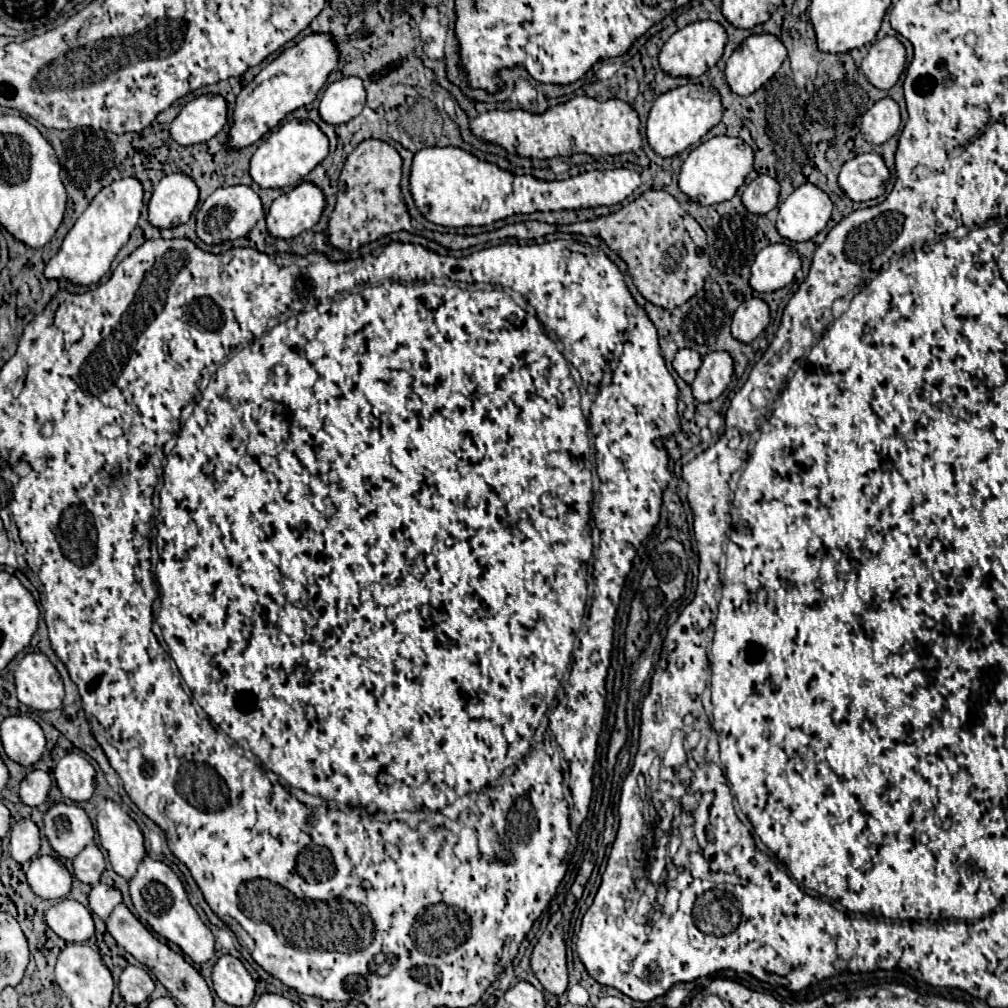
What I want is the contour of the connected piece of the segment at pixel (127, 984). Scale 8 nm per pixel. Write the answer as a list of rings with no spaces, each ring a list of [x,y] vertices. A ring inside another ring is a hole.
[[[128,965],[120,975],[118,989],[120,989],[126,1003],[138,1005],[138,1003],[146,1001],[148,995],[154,991],[154,981],[144,967]]]

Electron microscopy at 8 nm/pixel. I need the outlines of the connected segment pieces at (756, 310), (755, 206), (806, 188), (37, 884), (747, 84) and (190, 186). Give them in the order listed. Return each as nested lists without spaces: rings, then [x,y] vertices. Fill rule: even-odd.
[[[748,299],[744,301],[732,319],[732,335],[742,341],[754,341],[770,323],[770,309],[762,299]]]
[[[758,175],[742,193],[742,203],[750,213],[766,215],[778,205],[780,197],[780,185],[774,177]]]
[[[800,185],[778,207],[778,231],[782,237],[798,243],[816,237],[832,215],[832,201],[816,185]]]
[[[38,857],[30,863],[28,883],[42,899],[62,899],[70,893],[72,875],[56,857]]]
[[[770,33],[750,35],[734,49],[730,59],[726,61],[726,71],[724,71],[726,81],[734,93],[750,95],[774,77],[774,73],[780,69],[784,59],[786,59],[786,47],[782,45],[782,41],[776,35],[770,35]]]
[[[184,173],[166,175],[154,187],[152,199],[148,203],[150,223],[160,229],[186,223],[198,205],[198,195],[200,191],[196,189],[192,177]]]

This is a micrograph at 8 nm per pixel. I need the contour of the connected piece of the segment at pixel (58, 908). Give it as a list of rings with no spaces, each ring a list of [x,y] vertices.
[[[62,899],[46,913],[46,923],[64,941],[88,941],[94,935],[94,919],[88,907],[74,899]]]

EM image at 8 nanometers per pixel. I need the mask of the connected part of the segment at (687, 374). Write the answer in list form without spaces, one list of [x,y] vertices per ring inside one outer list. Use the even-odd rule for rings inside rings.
[[[680,349],[672,361],[676,373],[686,381],[686,383],[692,383],[694,377],[696,377],[696,371],[700,369],[702,365],[702,357],[692,351],[692,349]]]

